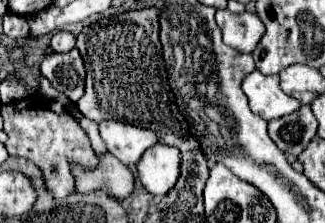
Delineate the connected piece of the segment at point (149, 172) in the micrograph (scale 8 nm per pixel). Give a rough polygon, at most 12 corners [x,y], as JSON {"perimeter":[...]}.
{"perimeter":[[152,145],[138,177],[152,195],[166,195],[180,177],[180,151]]}

